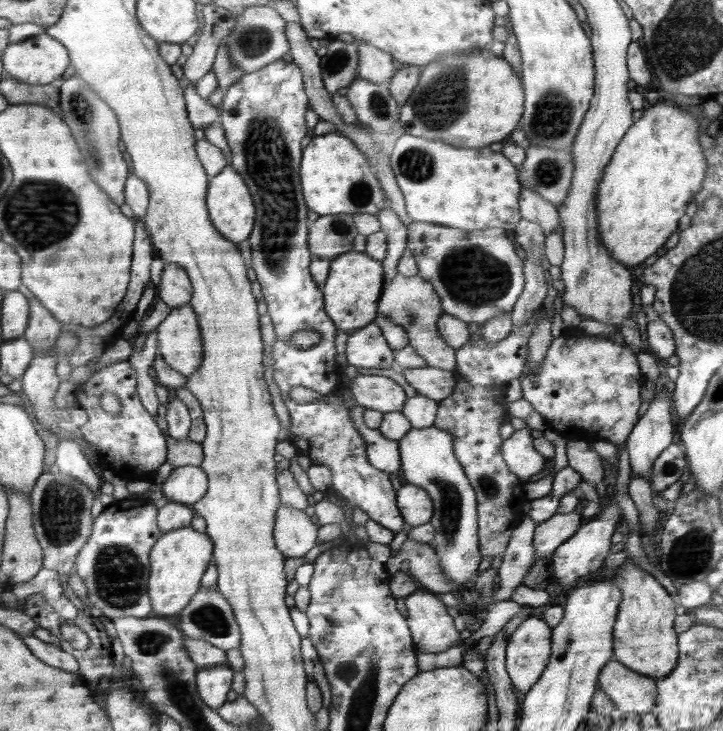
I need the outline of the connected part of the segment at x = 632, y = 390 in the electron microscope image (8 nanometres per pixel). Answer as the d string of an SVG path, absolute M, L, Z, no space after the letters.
M562 334L551 342L534 378L530 381L524 380L520 386L522 399L532 404L534 410L546 419L546 426L552 424L564 435L586 440L590 444L599 440L622 444L629 438L628 434L633 432L634 424L638 422L642 384L644 376L640 372L636 356L630 350L622 350L622 346L619 343L614 344L612 338L607 338L606 335L598 338L598 335L580 334L580 338L570 344Z

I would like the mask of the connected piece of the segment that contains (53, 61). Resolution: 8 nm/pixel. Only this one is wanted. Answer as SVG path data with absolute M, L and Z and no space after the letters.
M47 33L32 37L28 41L11 44L4 51L2 58L5 61L7 75L36 85L61 83L62 77L68 72L70 63L72 63L72 57L66 44Z

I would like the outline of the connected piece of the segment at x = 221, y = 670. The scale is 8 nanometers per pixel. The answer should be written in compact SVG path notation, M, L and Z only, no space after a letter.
M226 664L201 668L197 671L197 690L201 699L212 709L224 706L230 692L233 670Z

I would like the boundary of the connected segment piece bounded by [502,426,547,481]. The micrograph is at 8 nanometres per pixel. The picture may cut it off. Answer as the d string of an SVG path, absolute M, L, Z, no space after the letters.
M528 426L516 430L505 443L502 443L502 456L505 456L506 464L523 481L542 472L547 462L546 457L532 448L530 431Z

